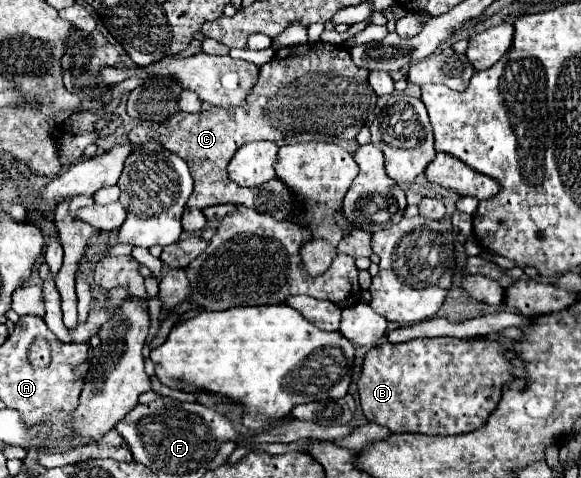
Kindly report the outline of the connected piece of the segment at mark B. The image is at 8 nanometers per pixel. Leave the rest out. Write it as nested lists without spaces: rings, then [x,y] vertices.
[[[414,338],[402,344],[382,342],[372,348],[362,366],[358,392],[364,416],[370,422],[386,426],[390,432],[418,434],[466,434],[482,428],[502,398],[502,386],[512,382],[512,364],[504,356],[504,346],[486,338]]]

